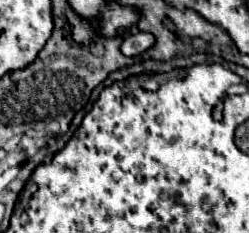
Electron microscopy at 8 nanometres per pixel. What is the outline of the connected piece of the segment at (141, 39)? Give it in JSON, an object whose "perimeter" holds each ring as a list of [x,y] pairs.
{"perimeter":[[[138,31],[138,33],[132,33],[128,35],[124,41],[122,41],[122,53],[128,55],[128,57],[134,57],[134,55],[140,55],[144,53],[148,47],[154,45],[154,37],[144,33],[144,31]]]}

